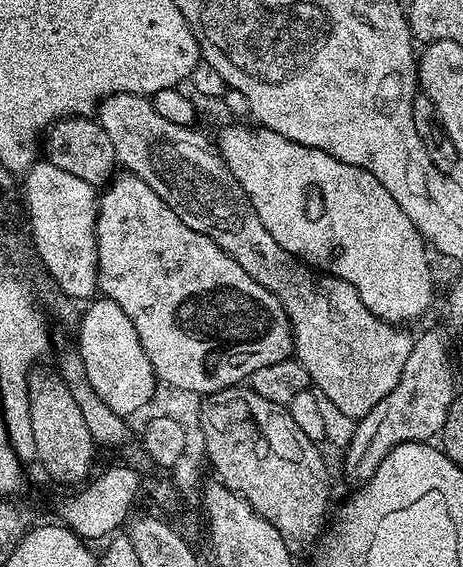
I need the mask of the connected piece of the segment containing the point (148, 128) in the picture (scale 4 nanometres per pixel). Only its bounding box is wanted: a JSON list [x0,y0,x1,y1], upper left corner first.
[95,92,414,418]

